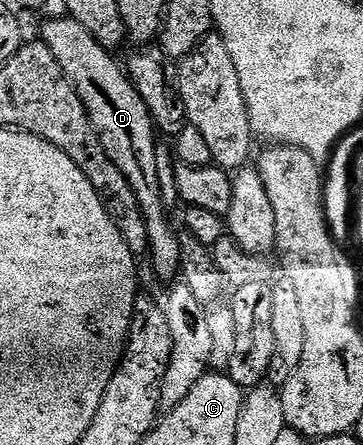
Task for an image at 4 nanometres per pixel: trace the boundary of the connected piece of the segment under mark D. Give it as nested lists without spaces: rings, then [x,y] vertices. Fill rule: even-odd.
[[[66,17],[50,19],[42,24],[40,42],[45,43],[47,49],[55,53],[55,61],[63,65],[71,85],[79,93],[99,133],[99,141],[103,141],[103,149],[107,149],[107,157],[111,157],[111,161],[119,165],[119,173],[123,173],[131,189],[135,189],[135,197],[147,221],[149,255],[152,267],[157,270],[158,279],[176,280],[181,270],[181,240],[178,232],[173,232],[173,227],[169,224],[170,216],[161,203],[159,173],[155,173],[158,140],[153,139],[153,118],[149,116],[147,105],[143,105],[143,97],[139,97],[139,93],[133,88],[122,64],[120,67],[109,56],[112,55],[110,48],[95,41],[95,37],[91,37],[91,33],[87,33],[87,29],[79,25],[79,21]]]

